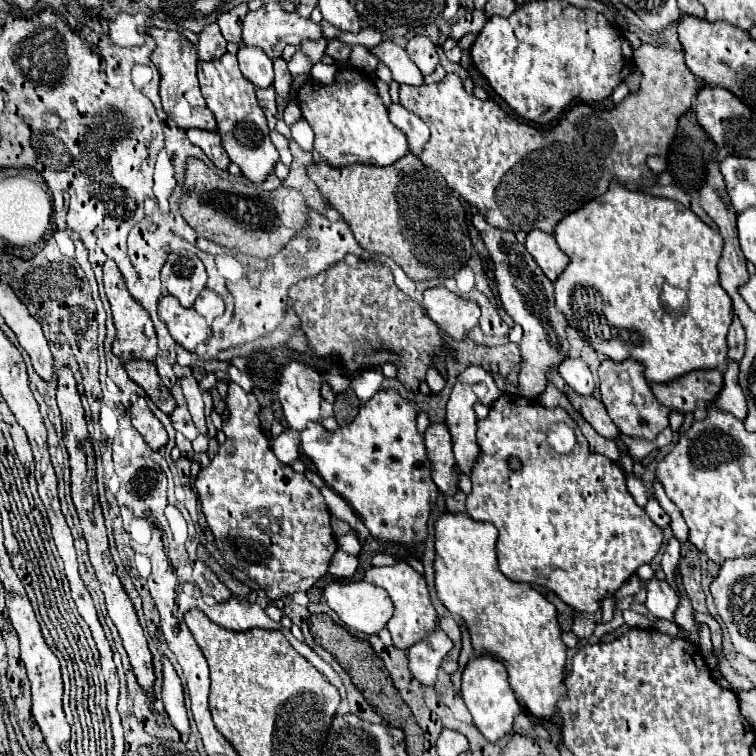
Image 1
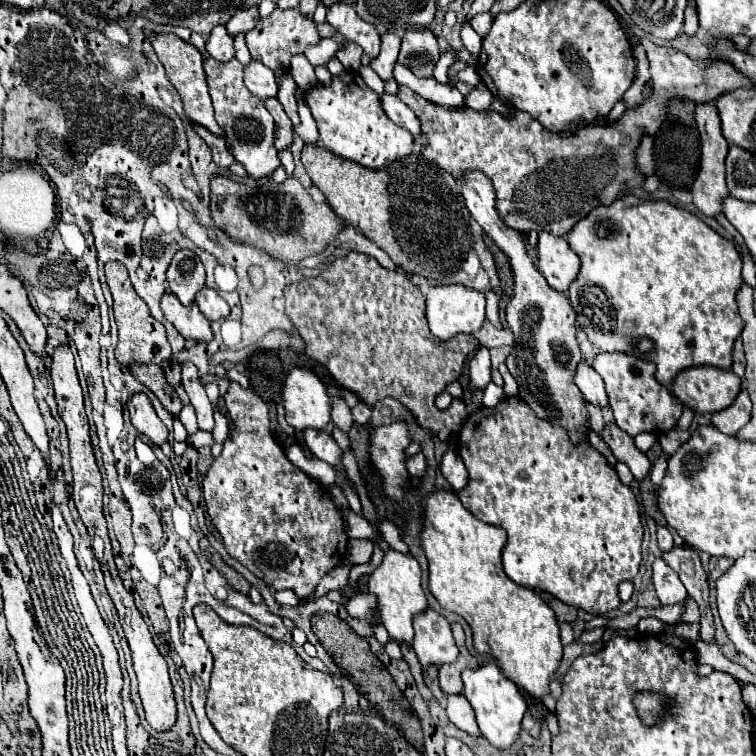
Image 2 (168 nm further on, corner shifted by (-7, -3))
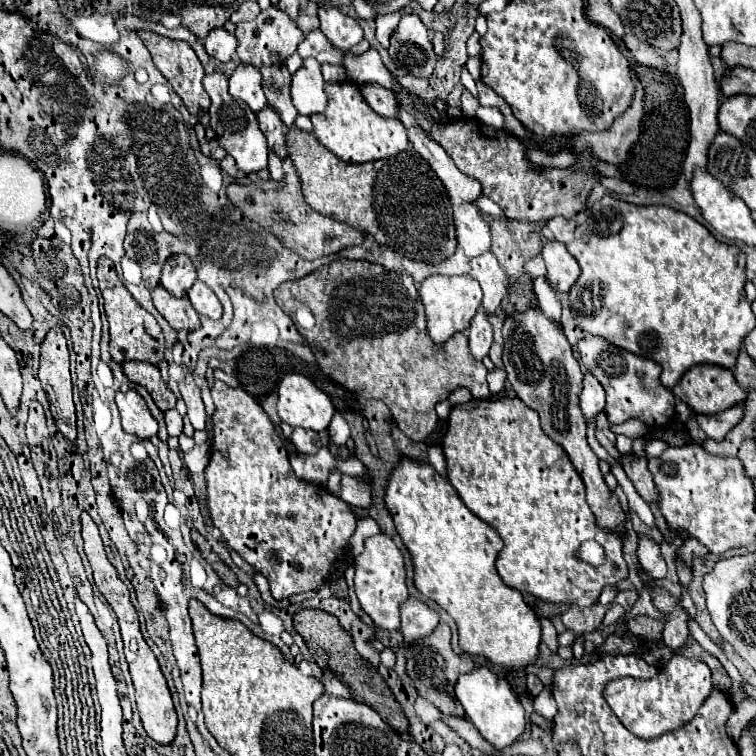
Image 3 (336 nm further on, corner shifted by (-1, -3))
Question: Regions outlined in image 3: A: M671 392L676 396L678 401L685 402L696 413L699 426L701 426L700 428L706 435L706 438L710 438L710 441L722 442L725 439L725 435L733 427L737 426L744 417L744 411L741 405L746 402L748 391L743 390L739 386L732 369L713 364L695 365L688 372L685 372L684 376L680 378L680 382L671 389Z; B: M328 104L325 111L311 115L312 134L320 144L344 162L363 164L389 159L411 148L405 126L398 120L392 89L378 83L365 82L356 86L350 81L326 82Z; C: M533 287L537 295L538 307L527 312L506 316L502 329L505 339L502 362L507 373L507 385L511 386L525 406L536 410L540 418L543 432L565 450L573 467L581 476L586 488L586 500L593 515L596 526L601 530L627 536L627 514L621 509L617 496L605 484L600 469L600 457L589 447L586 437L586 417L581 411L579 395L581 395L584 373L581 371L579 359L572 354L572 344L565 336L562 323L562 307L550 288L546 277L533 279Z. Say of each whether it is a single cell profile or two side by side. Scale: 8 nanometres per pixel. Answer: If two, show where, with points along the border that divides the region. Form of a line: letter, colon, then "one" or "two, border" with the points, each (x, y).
A: two, border (740, 405), (732, 405), (719, 413), (697, 415)
B: two, border (357, 86), (358, 92), (364, 101), (376, 113), (386, 117), (397, 117)
C: two, border (537, 307), (549, 319), (560, 324)

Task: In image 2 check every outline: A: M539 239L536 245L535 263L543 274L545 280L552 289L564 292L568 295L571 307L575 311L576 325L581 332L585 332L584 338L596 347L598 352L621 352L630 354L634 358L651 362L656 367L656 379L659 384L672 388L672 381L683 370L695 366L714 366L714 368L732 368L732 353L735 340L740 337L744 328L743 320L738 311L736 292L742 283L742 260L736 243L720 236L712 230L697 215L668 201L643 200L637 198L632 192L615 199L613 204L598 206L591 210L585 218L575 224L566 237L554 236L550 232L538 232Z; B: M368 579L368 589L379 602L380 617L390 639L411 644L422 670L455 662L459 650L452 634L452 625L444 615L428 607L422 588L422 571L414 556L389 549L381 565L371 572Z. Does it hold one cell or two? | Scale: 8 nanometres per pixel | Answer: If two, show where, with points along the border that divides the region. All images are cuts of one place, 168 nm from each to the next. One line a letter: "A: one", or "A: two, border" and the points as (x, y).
A: two, border (566, 237), (568, 246), (579, 258), (578, 271), (568, 286), (567, 293)
B: two, border (428, 607), (413, 619), (414, 633), (411, 639), (412, 644)

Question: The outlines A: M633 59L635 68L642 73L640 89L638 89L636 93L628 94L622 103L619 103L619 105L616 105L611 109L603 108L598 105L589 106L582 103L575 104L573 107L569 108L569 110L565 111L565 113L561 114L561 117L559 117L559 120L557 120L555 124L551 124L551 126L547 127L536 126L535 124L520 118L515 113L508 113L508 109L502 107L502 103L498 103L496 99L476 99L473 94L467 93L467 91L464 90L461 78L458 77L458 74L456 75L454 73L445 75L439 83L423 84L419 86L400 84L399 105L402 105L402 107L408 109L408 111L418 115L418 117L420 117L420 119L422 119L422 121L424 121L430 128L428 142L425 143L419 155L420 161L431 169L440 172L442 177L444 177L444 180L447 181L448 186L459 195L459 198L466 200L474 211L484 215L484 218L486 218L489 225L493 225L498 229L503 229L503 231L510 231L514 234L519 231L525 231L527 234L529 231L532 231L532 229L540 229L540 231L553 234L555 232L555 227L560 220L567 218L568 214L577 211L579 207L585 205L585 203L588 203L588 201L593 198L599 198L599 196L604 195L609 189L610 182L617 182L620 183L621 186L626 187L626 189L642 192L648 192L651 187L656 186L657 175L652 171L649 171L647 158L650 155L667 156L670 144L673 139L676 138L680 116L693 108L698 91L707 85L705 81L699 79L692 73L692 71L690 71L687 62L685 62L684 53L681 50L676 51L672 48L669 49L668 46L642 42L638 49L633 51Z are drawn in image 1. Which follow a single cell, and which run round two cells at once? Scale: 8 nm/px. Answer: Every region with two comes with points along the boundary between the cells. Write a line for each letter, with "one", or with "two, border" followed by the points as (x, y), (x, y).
A: one

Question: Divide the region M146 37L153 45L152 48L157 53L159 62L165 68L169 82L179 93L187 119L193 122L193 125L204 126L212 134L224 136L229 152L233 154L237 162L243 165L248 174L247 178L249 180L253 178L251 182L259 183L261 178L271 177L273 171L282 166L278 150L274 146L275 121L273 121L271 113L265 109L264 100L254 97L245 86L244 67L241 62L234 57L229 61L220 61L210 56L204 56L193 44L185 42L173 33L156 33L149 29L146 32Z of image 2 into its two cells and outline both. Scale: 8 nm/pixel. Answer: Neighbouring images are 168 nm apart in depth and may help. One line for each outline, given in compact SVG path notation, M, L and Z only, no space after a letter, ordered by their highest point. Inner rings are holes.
M149 29L146 32L146 37L153 45L152 48L157 53L156 55L159 57L159 62L161 62L163 68L165 68L169 82L173 84L173 88L179 93L187 119L193 122L193 125L198 124L198 126L204 126L212 134L224 136L224 130L219 127L215 119L212 98L209 95L206 84L205 71L203 70L205 56L202 55L193 44L185 42L185 40L182 40L173 33L156 33Z
M205 56L203 61L206 84L212 98L214 115L224 130L227 148L235 160L243 165L247 178L253 183L259 183L261 178L270 176L279 166L282 166L278 150L274 146L275 121L271 113L265 109L264 100L254 97L244 84L244 67L233 57L229 61L215 60Z

